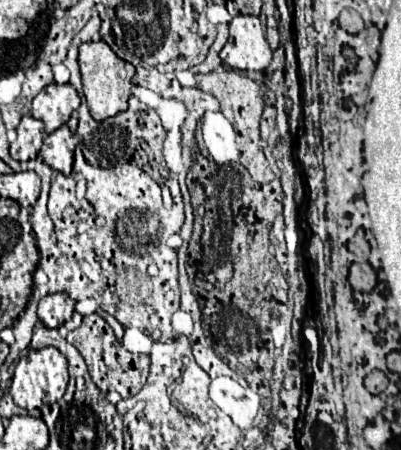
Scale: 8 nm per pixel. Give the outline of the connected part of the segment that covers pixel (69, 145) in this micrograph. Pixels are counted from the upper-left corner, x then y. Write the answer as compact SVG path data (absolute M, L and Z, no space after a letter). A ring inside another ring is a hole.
M60 126L56 132L48 134L44 138L44 144L42 144L42 158L44 162L62 172L62 174L68 174L72 170L72 158L74 158L74 148L76 148L76 136L70 132L68 126Z

